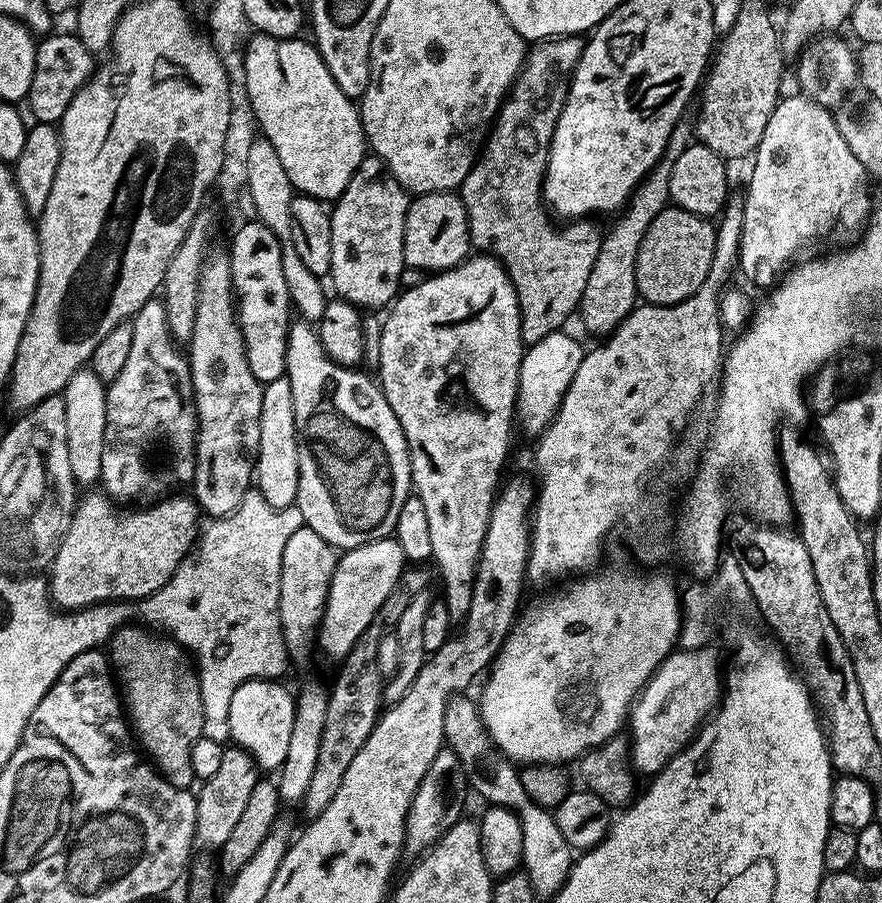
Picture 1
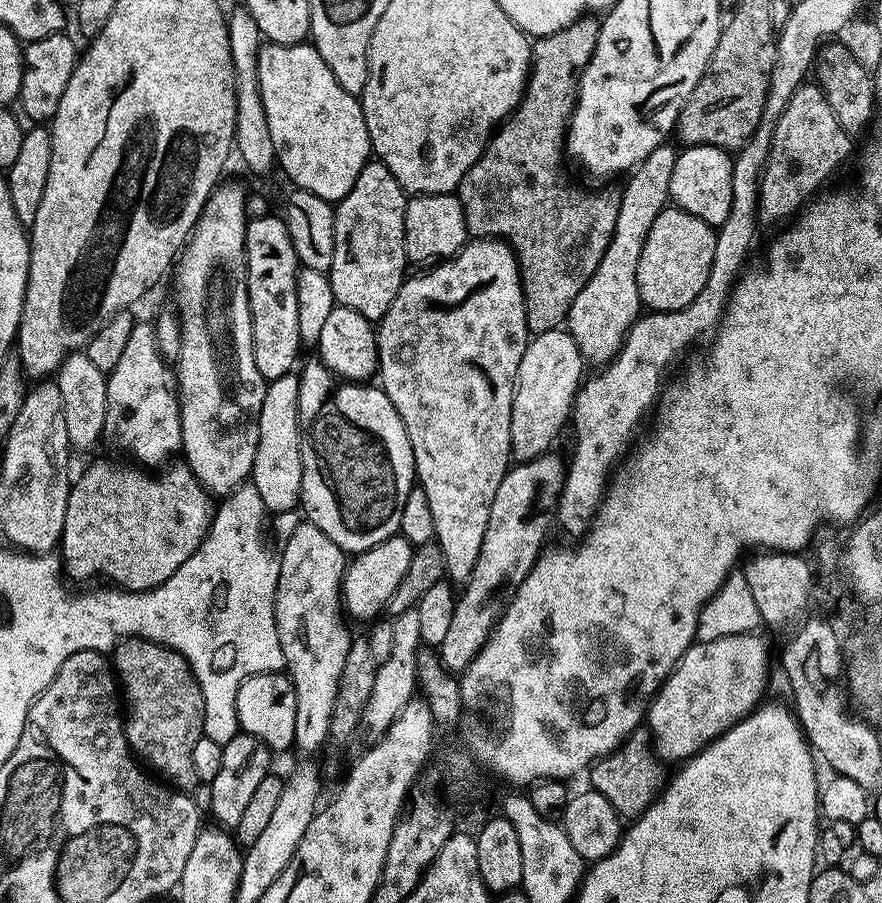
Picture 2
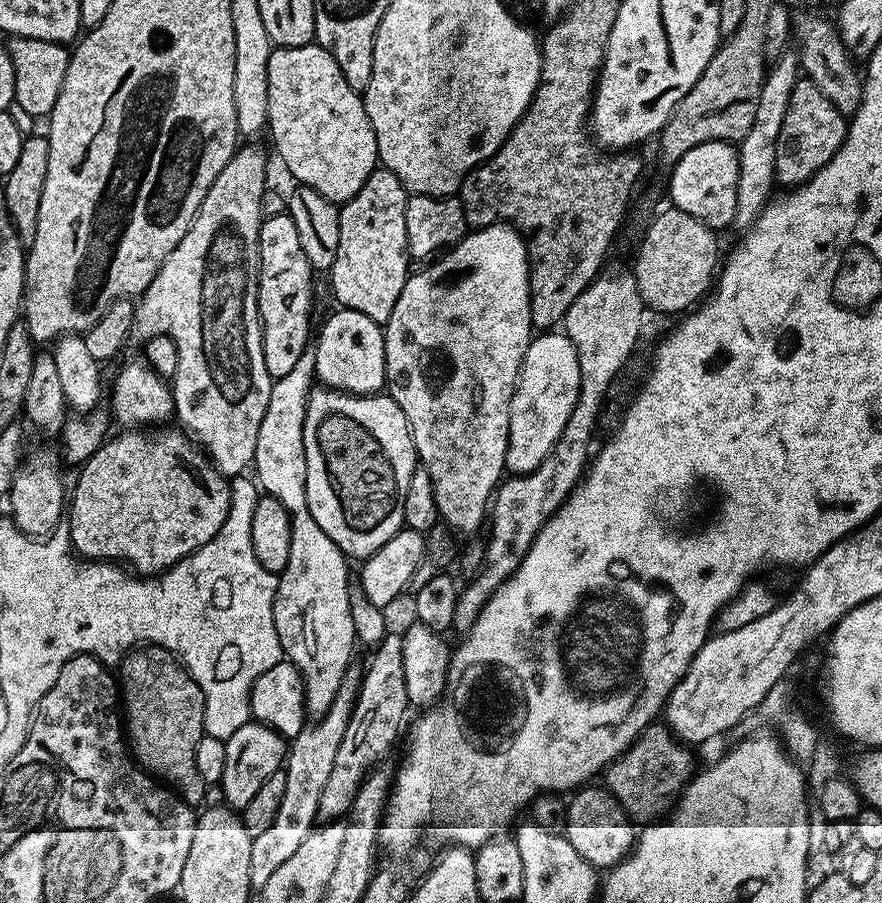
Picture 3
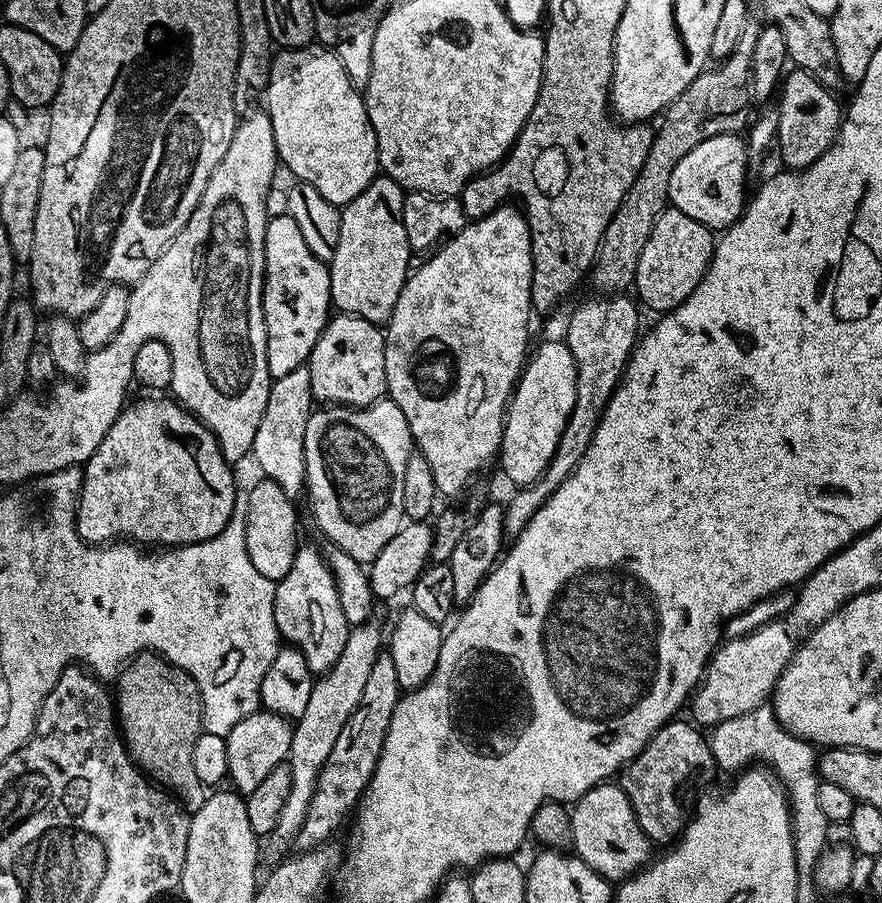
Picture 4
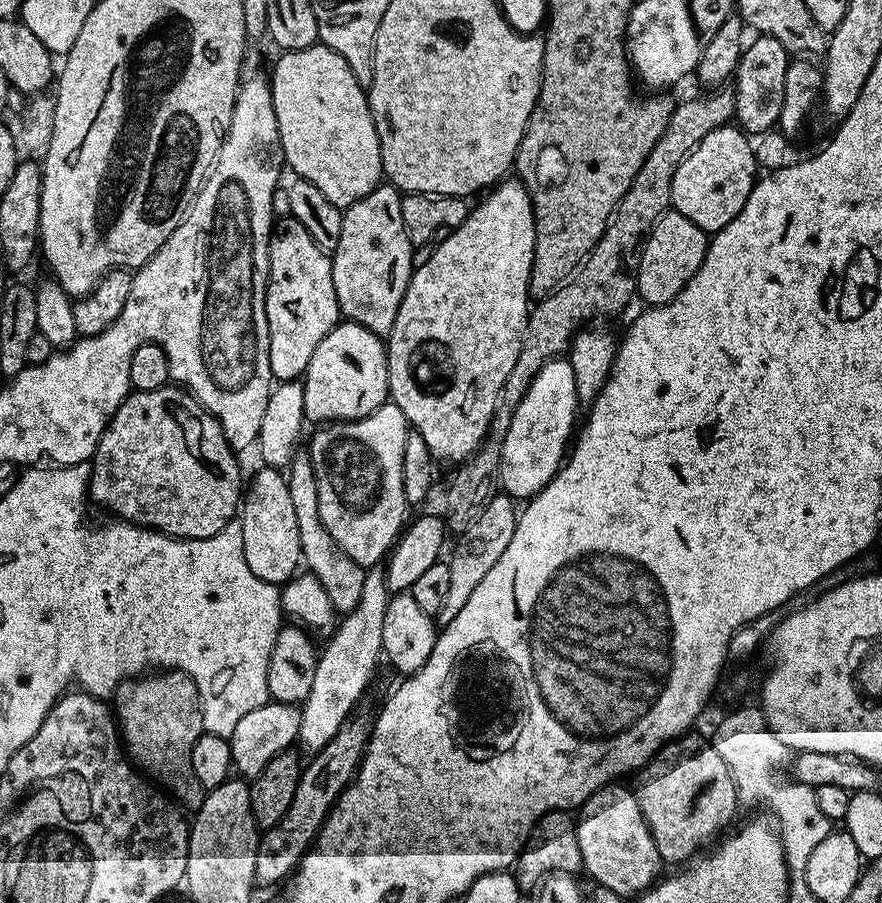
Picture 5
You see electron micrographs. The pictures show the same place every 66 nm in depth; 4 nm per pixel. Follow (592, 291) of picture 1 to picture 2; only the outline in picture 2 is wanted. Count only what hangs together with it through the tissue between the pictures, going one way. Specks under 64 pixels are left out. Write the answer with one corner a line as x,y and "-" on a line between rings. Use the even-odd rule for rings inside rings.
667,140
655,147
629,173
629,180
621,191
618,219
610,244
604,251
597,270
571,303
566,330
574,338
575,345
587,363
594,362
596,366
603,366
611,361
624,344
625,334
641,315
642,305
637,286
638,259
654,219
670,200
670,177
679,156
677,147
675,149
671,144

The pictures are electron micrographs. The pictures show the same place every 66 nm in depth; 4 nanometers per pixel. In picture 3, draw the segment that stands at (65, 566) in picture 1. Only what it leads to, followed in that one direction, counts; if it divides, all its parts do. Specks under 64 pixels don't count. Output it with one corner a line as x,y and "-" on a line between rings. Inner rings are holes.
160,426
147,436
144,430
124,430
119,434
113,435
111,438
105,439
98,450
94,450
94,454
89,460
83,461
80,477
76,480
76,485
71,485
70,499
66,504
66,531
68,537
72,539
73,549
85,560
99,560
101,562
119,562
121,565
127,566
133,573
139,574
141,577
154,576
173,568
178,561
186,558
194,550
198,550
202,546
206,546
206,542
210,542
218,534
218,530
222,530
222,526
226,522
226,514
230,510
230,498
232,497
232,489
229,481
221,472
212,465
212,461
204,454
204,449
188,435
187,432
179,427

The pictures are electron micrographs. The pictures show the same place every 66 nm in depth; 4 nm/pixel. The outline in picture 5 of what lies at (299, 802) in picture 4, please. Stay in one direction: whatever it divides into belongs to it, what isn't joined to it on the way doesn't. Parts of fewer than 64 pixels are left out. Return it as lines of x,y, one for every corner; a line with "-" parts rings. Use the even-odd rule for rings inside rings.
373,566
364,573
362,582
362,598
358,598
358,606
354,610
343,613
342,619
333,627
327,637
325,648
319,649
316,658
316,669
314,670
314,683
310,686
310,694
302,702
300,717
302,726
300,727
299,747
304,747
308,754
315,754
322,750
324,746
339,732
339,728
350,720
353,715
352,707
364,696
364,691
368,688
368,683
372,680
372,675
376,672
380,660
382,664
382,621
386,618
386,606
390,599
388,583
384,577
384,568

